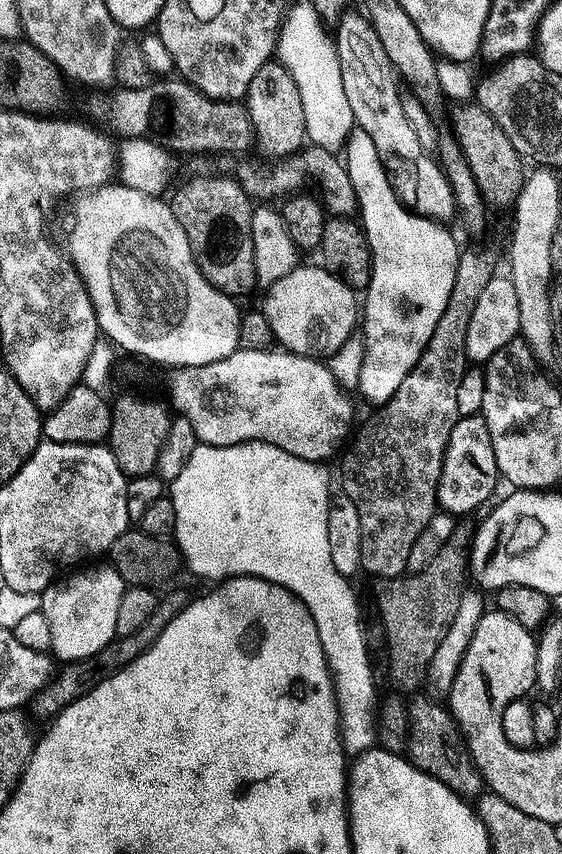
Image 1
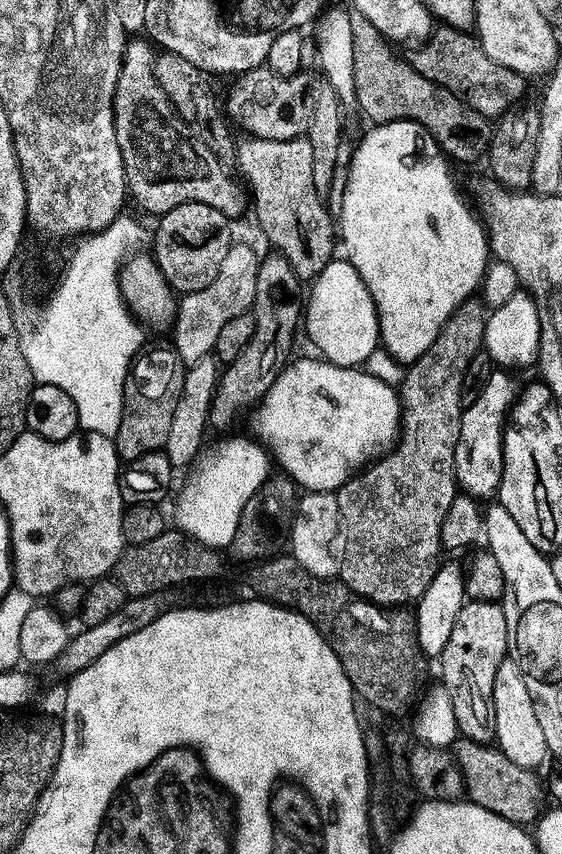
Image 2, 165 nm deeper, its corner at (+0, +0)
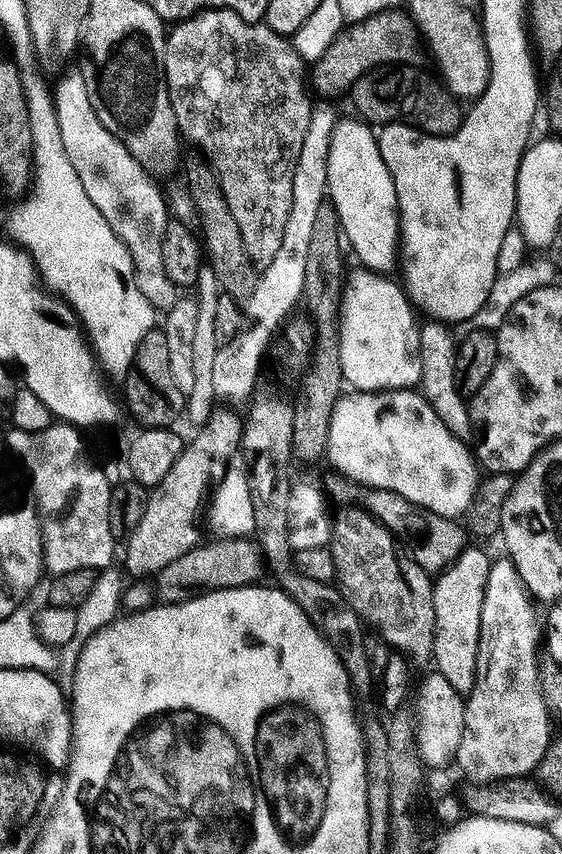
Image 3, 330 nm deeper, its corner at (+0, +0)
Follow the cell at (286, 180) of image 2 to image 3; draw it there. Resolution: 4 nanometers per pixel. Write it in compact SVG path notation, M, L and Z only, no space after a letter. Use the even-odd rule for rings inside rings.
M209 8L206 12L198 12L191 16L189 20L179 21L176 28L167 33L168 41L164 51L164 73L168 83L168 93L170 102L174 106L176 122L180 127L180 135L185 141L188 140L196 148L204 148L202 154L205 161L210 162L211 168L220 183L222 194L229 203L230 213L234 214L234 219L238 222L241 230L242 242L252 258L271 257L274 251L274 236L272 240L272 228L279 229L284 226L290 217L291 202L294 198L294 176L295 167L298 166L299 155L302 153L303 142L310 128L313 111L313 101L308 101L309 87L306 85L306 62L296 53L296 45L289 37L274 34L274 30L268 28L267 23L251 24L246 22L238 14L234 14L225 8Z

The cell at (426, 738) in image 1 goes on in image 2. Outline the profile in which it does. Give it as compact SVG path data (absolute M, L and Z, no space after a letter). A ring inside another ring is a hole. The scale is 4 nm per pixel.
M463 738L457 739L454 745L454 759L464 776L467 799L482 806L482 810L498 814L498 818L521 826L535 825L544 816L546 784L539 771L510 762L510 758L506 758L499 747L475 744Z

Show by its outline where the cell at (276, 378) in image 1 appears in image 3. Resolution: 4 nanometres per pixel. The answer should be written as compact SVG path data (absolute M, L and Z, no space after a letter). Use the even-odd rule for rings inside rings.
M353 391L341 398L329 426L326 460L347 480L398 494L439 516L463 517L482 483L473 449L434 414L419 391Z

